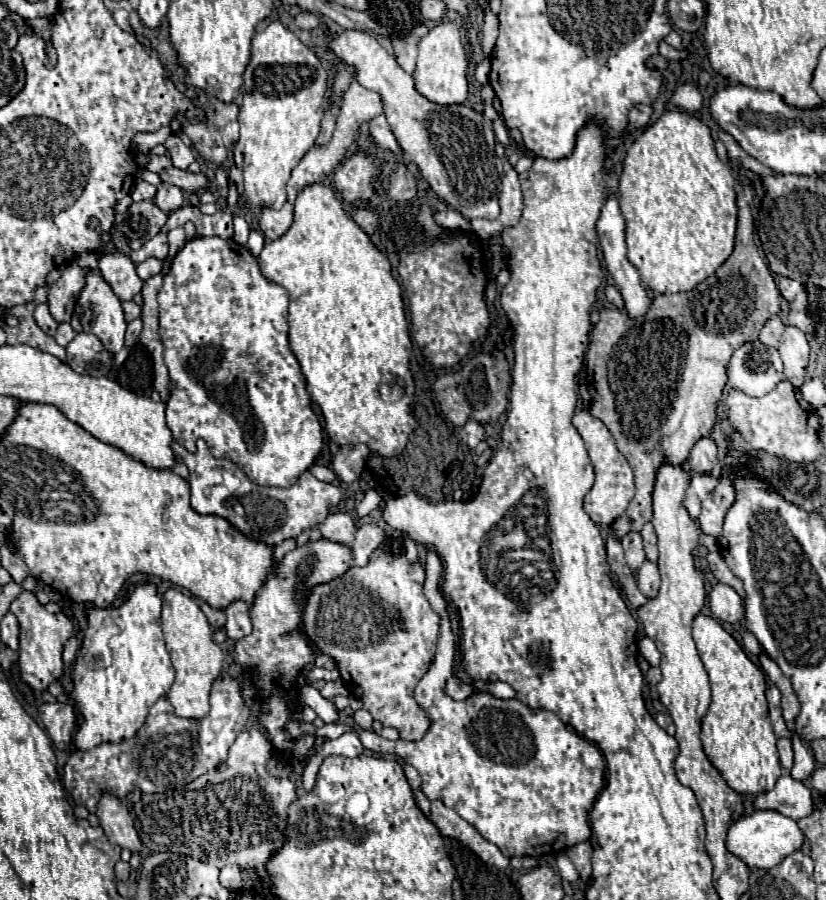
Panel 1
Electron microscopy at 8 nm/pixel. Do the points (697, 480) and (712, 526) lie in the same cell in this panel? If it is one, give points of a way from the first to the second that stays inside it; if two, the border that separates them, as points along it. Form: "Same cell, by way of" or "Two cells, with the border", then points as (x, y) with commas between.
Two cells, with the border (696, 521), (700, 516), (703, 500), (714, 491), (720, 481)

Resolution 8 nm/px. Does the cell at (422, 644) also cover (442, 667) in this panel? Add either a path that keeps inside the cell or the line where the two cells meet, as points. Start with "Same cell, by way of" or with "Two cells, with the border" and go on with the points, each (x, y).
Two cells, with the border (430, 721), (424, 710), (419, 706), (419, 703), (416, 703), (413, 692), (435, 659), (441, 619), (430, 607), (430, 602), (426, 599), (423, 590)

